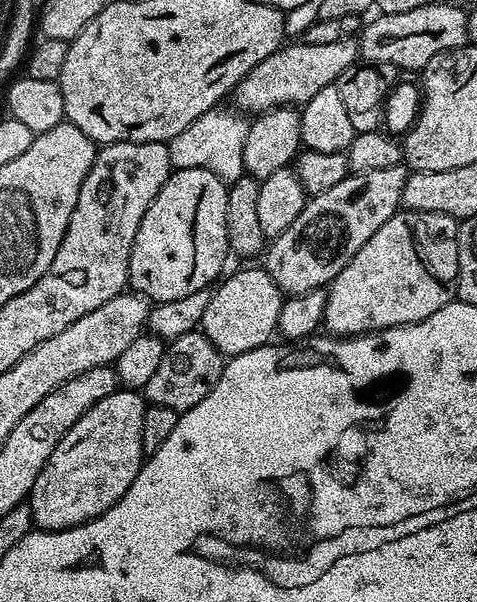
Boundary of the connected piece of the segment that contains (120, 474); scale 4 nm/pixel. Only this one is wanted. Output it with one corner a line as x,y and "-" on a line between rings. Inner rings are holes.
116,389
94,403
61,437
29,496
31,522
38,530
80,527
105,514
124,495
145,462
141,421
147,409
148,404
138,390

